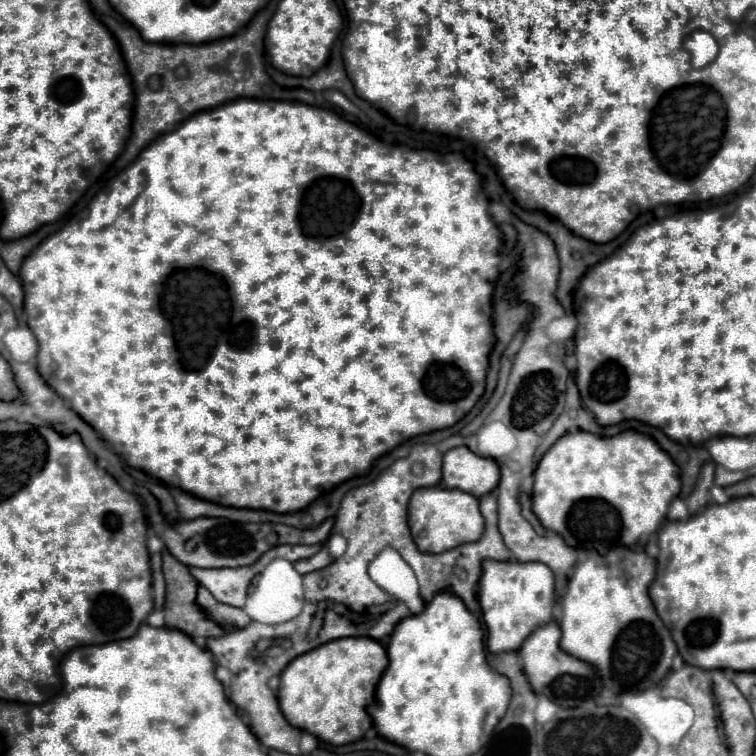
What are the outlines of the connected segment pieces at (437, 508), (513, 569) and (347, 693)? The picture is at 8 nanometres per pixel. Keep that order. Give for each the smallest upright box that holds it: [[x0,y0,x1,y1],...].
[[409,486,485,552],[479,560,555,654],[279,636,387,746]]

